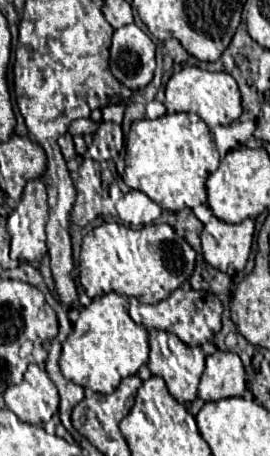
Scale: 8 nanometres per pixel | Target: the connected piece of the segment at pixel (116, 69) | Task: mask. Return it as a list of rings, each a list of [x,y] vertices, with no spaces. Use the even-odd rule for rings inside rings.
[[[134,23],[116,29],[110,49],[110,69],[114,77],[134,91],[146,87],[156,67],[154,51],[152,39]]]

